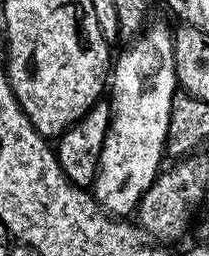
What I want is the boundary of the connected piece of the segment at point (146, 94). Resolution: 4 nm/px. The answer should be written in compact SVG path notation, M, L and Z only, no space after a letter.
M153 23L129 40L119 55L117 52L108 79L110 124L104 137L104 149L100 149L100 165L92 194L103 212L114 217L133 216L138 202L158 178L166 155L172 101L180 91L171 28Z

